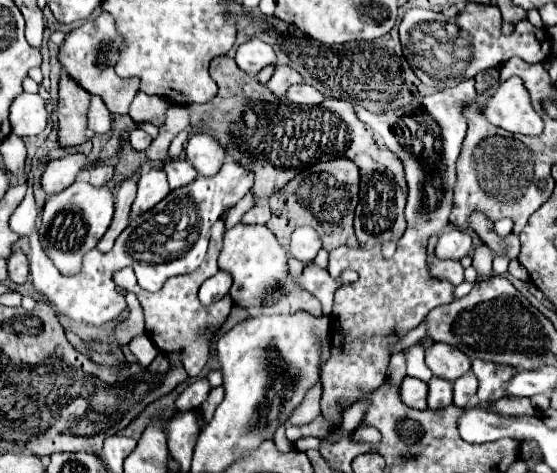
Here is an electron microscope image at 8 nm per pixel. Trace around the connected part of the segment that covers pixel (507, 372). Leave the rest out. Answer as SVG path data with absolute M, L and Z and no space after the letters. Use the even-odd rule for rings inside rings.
M474 359L472 361L472 373L480 381L476 399L484 405L492 405L502 397L508 397L506 383L518 373L518 369L512 365L494 365L490 361Z

